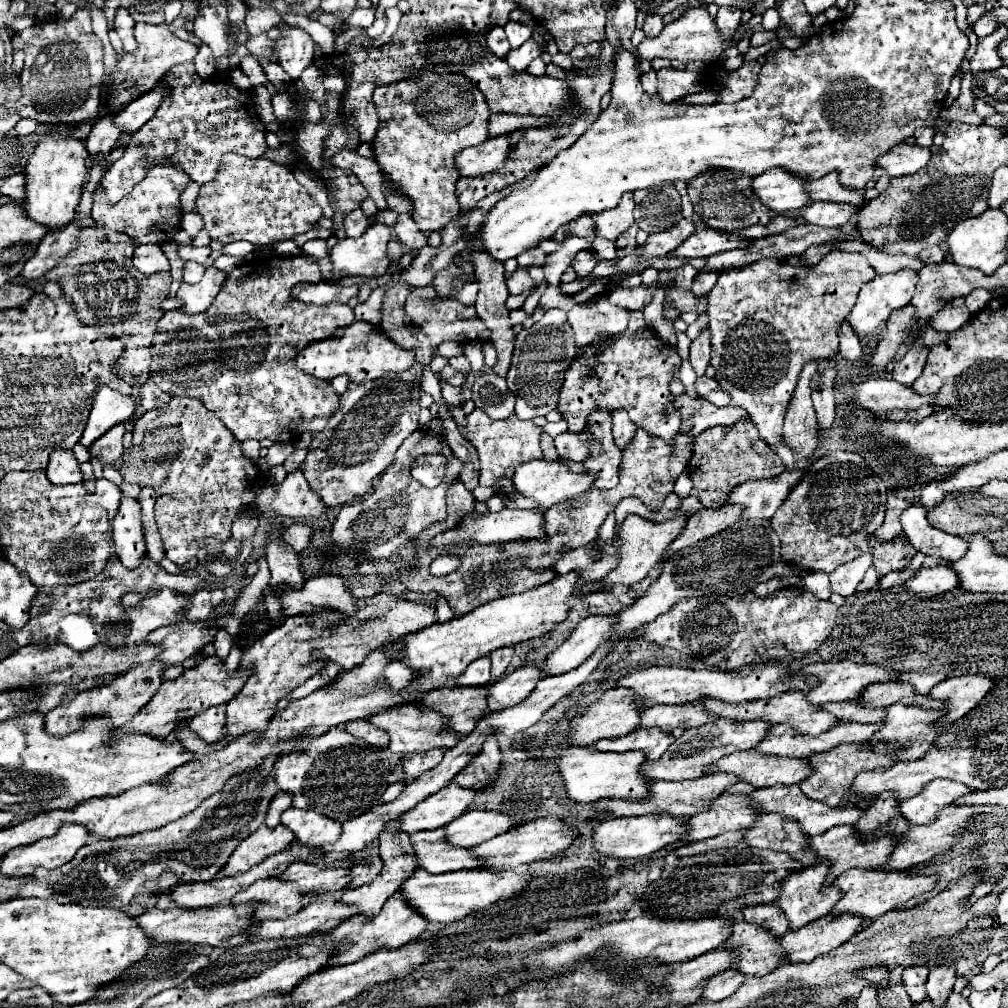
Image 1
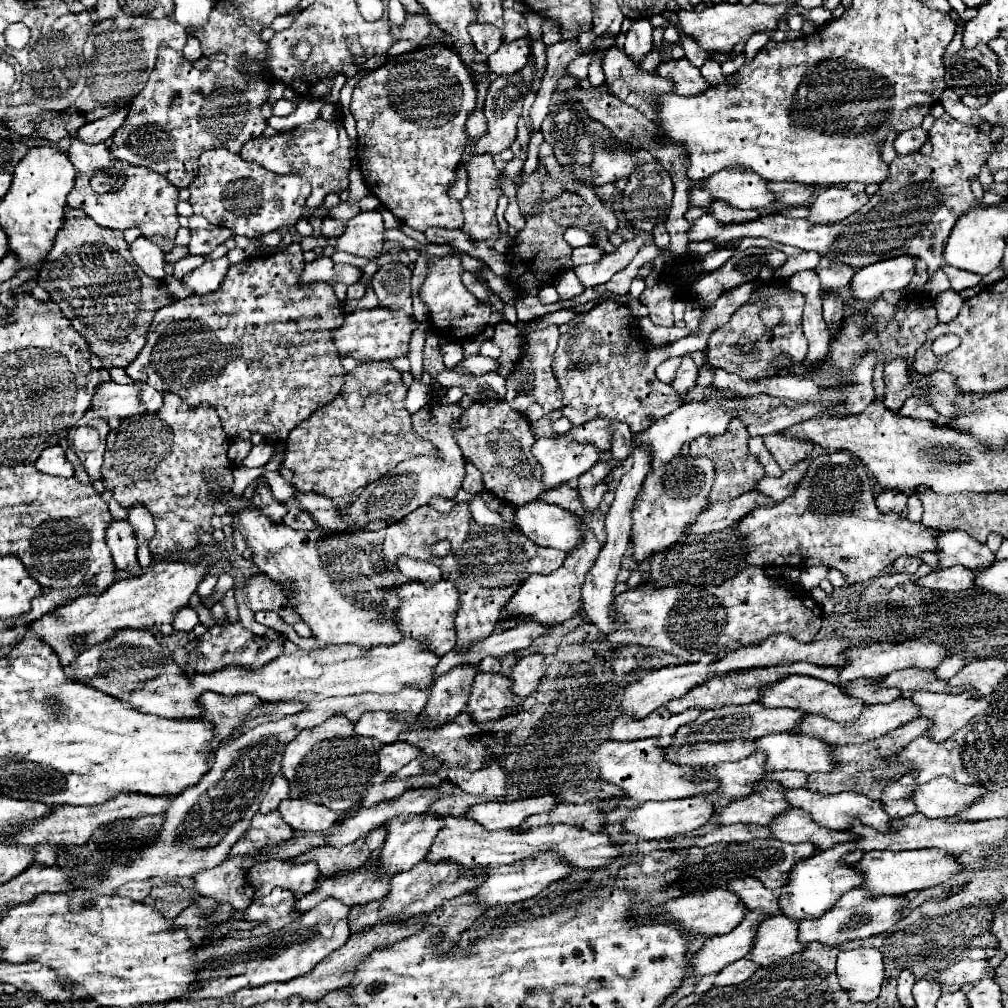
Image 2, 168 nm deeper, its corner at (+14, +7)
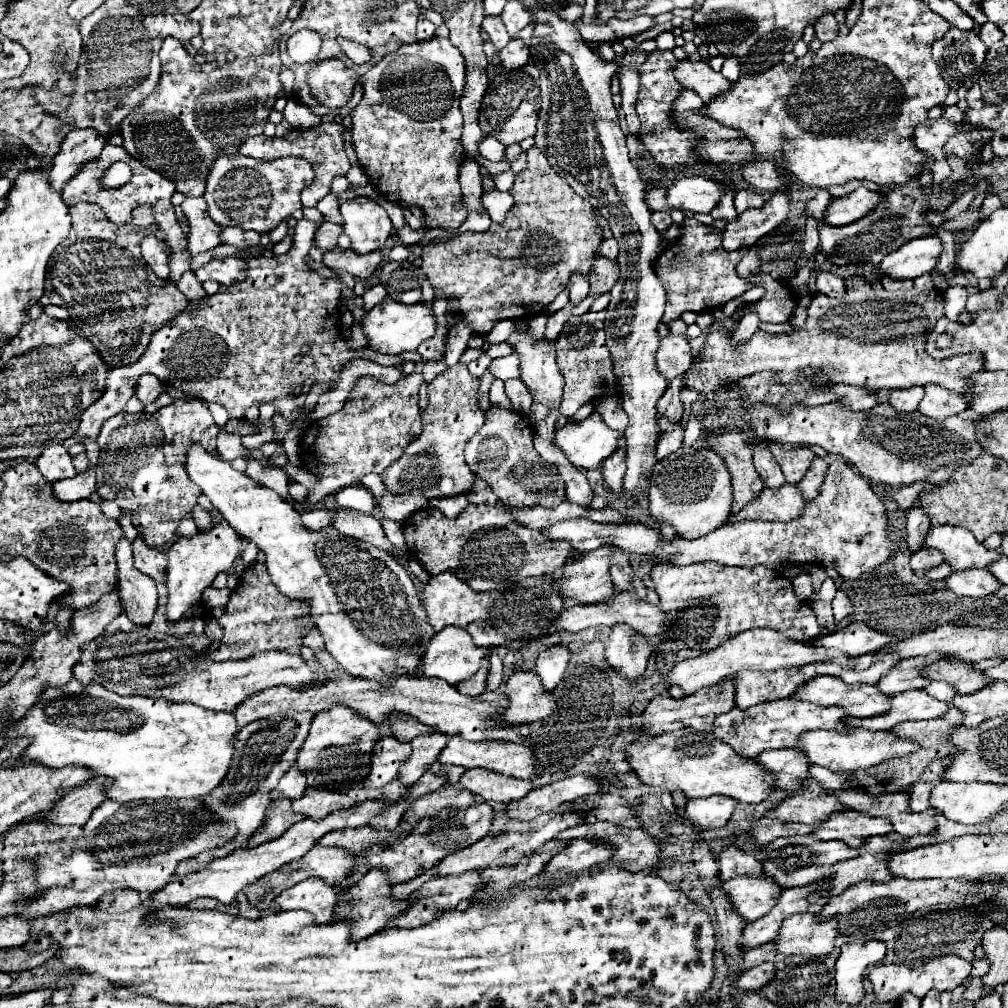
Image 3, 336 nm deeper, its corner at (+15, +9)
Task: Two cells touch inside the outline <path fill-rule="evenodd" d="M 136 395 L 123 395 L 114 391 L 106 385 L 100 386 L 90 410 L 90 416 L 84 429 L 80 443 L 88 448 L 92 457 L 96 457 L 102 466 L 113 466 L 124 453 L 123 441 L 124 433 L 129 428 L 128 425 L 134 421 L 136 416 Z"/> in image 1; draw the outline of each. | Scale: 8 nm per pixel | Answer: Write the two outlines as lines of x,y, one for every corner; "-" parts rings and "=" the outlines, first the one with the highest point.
106,385
100,386
80,443
88,446
116,425
130,425
136,416
136,395
123,395
=
125,424
112,427
88,446
88,452
92,457
96,457
102,466
113,466
124,453
122,438
128,428

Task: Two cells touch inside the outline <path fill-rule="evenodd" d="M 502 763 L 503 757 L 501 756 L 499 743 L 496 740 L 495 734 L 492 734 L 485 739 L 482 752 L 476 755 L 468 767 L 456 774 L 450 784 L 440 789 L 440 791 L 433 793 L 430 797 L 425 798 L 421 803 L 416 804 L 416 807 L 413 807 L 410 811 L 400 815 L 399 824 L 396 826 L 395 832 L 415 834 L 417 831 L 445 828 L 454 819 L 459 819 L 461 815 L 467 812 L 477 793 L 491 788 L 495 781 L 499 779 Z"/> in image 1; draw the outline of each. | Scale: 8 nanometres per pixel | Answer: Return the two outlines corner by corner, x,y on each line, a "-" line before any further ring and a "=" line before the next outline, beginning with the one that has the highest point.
495,734
485,739
482,752
476,755
472,763
454,777
454,783
462,788
479,792
491,788
499,779
503,757
=
452,780
446,787
400,815
395,832
415,834
417,831
445,828
467,812
477,793
473,789
459,787

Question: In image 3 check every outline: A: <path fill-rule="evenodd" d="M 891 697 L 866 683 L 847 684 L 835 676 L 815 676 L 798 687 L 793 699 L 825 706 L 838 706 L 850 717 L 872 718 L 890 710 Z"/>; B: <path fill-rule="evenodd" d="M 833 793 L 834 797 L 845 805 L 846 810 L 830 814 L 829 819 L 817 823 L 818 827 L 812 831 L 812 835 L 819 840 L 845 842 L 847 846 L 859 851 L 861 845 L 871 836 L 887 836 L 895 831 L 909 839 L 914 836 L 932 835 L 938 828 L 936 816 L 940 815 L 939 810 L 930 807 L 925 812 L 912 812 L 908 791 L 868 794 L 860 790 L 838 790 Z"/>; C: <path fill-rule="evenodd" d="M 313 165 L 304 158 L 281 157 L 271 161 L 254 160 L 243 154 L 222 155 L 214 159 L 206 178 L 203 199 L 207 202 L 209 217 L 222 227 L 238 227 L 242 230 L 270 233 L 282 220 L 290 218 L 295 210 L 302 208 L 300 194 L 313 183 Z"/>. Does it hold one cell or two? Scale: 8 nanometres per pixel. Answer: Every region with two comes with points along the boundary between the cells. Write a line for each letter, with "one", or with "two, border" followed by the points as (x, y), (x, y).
A: one
B: two, border (846, 809), (849, 808), (869, 815), (886, 817), (892, 823), (894, 830)
C: one

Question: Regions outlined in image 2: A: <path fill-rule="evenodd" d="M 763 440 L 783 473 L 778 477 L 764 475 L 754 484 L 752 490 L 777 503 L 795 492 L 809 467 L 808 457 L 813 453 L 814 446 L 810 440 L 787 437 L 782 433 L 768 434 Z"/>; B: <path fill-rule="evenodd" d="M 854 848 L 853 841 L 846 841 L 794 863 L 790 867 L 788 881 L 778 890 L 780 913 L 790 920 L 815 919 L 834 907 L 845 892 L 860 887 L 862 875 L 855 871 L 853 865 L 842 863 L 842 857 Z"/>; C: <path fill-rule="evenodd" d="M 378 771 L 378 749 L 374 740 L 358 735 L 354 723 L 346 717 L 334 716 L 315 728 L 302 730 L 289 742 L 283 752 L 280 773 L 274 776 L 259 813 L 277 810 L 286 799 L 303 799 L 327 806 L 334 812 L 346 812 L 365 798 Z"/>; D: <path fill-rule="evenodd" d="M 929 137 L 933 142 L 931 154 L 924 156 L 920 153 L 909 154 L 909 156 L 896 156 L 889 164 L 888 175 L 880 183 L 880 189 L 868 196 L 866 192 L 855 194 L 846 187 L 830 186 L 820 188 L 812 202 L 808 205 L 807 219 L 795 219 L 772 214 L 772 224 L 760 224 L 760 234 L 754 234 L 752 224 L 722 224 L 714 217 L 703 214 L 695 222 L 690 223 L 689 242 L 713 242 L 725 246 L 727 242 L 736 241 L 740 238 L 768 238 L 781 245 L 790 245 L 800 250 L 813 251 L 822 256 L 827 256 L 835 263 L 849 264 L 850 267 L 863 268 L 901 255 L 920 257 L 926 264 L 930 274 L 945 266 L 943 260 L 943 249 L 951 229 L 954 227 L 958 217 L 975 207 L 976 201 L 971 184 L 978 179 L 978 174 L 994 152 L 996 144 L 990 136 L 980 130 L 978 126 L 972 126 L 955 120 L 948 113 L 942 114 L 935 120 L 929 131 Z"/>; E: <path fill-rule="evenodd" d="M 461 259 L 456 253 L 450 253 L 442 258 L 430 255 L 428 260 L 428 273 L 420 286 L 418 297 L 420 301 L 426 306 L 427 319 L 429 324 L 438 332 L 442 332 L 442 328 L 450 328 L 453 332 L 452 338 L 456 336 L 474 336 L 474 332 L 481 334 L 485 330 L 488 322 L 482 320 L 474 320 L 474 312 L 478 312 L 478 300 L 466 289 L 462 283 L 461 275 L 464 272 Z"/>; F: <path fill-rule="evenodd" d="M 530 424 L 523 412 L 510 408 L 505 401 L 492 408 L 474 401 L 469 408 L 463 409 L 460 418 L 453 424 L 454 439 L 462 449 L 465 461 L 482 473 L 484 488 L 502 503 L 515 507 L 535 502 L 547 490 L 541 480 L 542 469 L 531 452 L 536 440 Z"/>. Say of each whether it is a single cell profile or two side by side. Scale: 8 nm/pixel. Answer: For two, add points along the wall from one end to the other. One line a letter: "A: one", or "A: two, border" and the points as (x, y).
A: two, border (807, 458), (797, 461), (787, 470), (783, 471)
B: one
C: two, border (279, 774), (283, 775), (288, 783), (289, 798)
D: two, border (869, 196), (855, 212), (836, 222), (811, 223), (807, 218)
E: one
F: one

